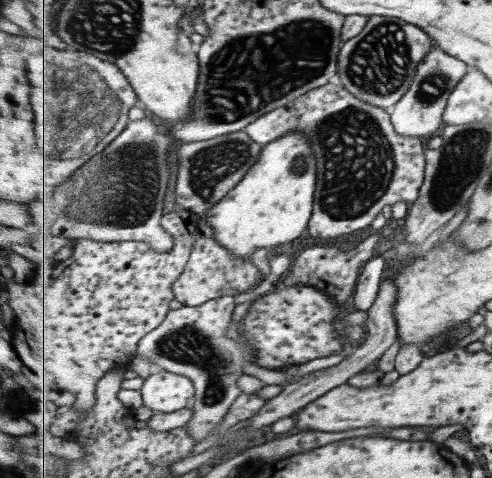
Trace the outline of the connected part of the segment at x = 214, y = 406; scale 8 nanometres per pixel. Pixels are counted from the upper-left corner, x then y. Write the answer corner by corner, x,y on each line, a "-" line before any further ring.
223,296
197,307
183,306
169,311
161,326
149,332
138,347
141,355
155,361
164,370
188,376
193,381
196,399
192,405
193,418
188,424
189,434
197,442
207,440
211,432
219,428
219,424
229,415
237,397
243,393
237,386
237,380
243,374
242,368
255,360
253,352
244,345
240,327
236,338
225,336
225,330
233,320
235,305
233,296

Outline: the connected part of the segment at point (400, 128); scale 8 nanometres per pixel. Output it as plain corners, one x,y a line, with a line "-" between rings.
434,44
428,58
425,58
417,68
412,87
391,110
393,125
397,133
408,137
430,136
430,138
440,134
445,126
444,112
448,106
449,97
457,88
457,84
467,75
467,66
464,60
449,55
444,49

